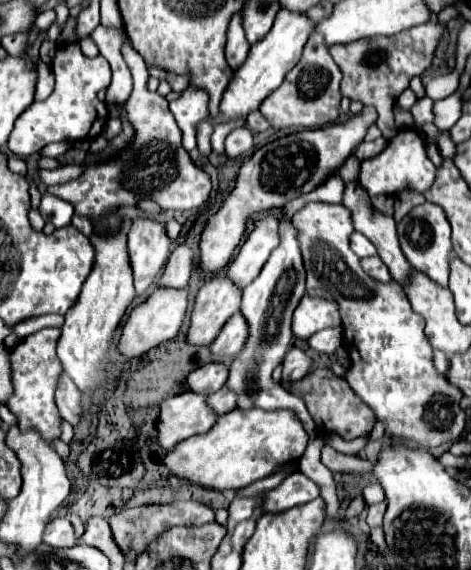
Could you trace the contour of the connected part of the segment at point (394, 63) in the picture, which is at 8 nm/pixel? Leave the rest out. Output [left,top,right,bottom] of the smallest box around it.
[330,23,442,139]

